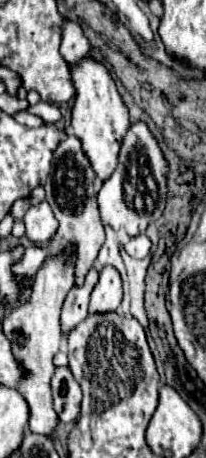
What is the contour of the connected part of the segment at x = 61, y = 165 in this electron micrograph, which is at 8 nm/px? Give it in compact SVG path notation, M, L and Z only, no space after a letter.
M69 133L53 153L53 167L49 173L49 179L45 183L45 201L51 205L55 219L59 221L59 229L55 237L49 243L49 253L57 255L61 251L69 253L69 245L77 245L77 265L75 265L75 281L81 283L89 271L89 267L95 263L95 257L105 241L103 223L99 217L99 205L97 205L97 193L101 189L103 181L97 179L97 173L93 171L89 157L85 155L81 141Z

